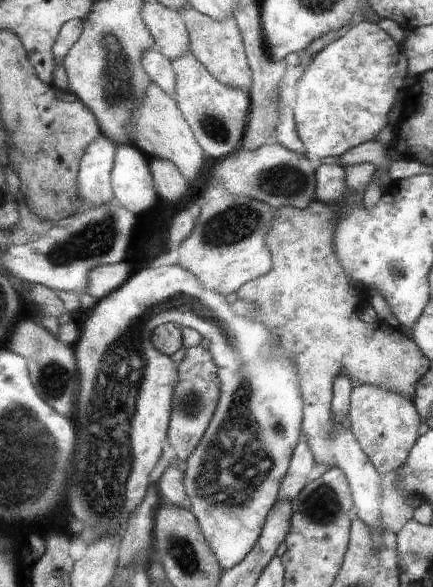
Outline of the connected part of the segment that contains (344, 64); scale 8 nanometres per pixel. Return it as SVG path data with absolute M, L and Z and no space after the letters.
M372 21L358 22L355 26L352 26L346 34L338 40L333 40L328 47L324 48L318 55L312 58L312 62L308 66L305 66L304 73L298 78L295 84L295 101L292 103L292 109L296 121L296 130L300 140L302 140L305 146L307 156L318 158L338 158L343 152L357 147L359 144L372 141L374 137L386 126L386 116L390 112L391 108L396 104L396 96L398 96L398 90L402 88L404 84L404 78L406 78L406 72L408 72L409 64L406 64L406 57L404 51L398 48L398 44L382 30L382 28L373 23Z

